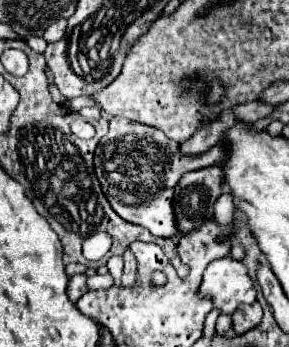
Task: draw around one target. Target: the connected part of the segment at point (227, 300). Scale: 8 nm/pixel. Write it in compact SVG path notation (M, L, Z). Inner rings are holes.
M230 257L212 261L204 271L200 293L212 297L222 313L234 313L240 303L254 303L256 289L242 261Z

